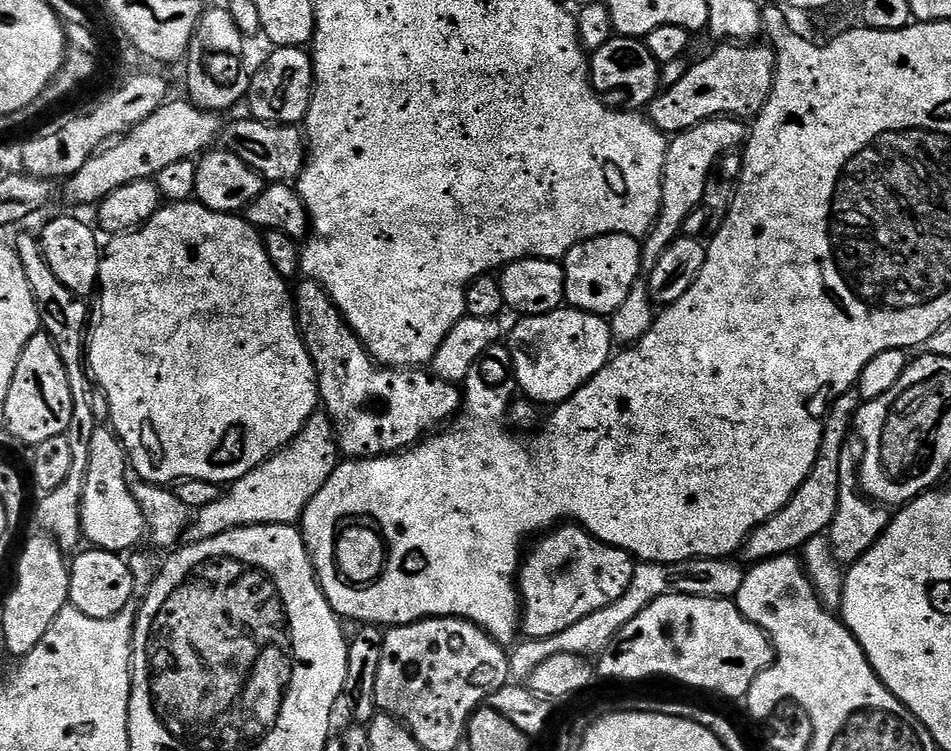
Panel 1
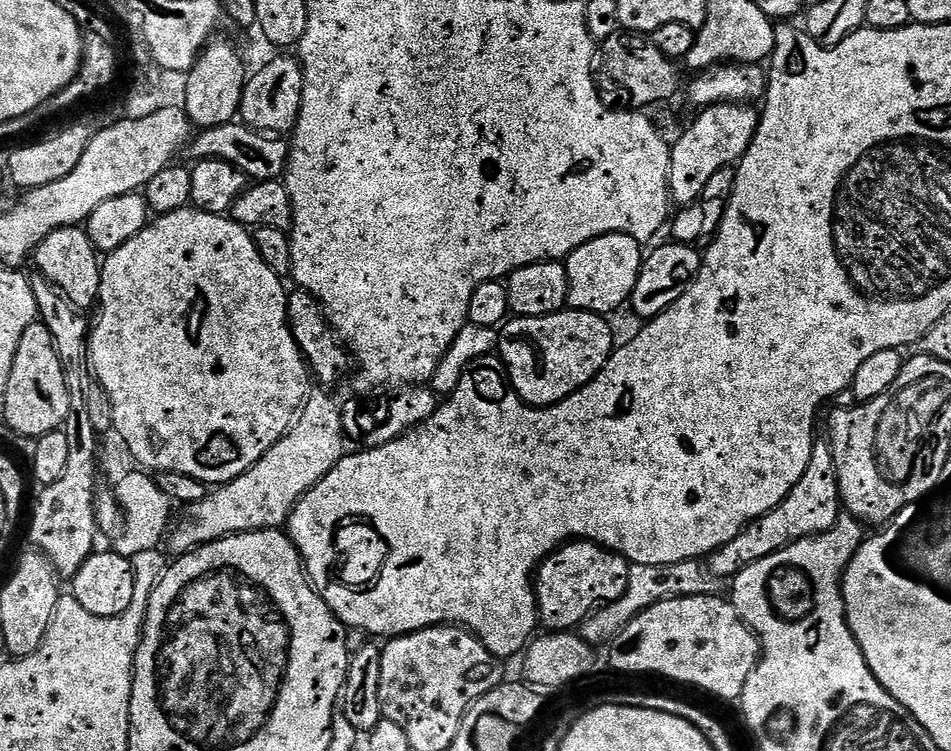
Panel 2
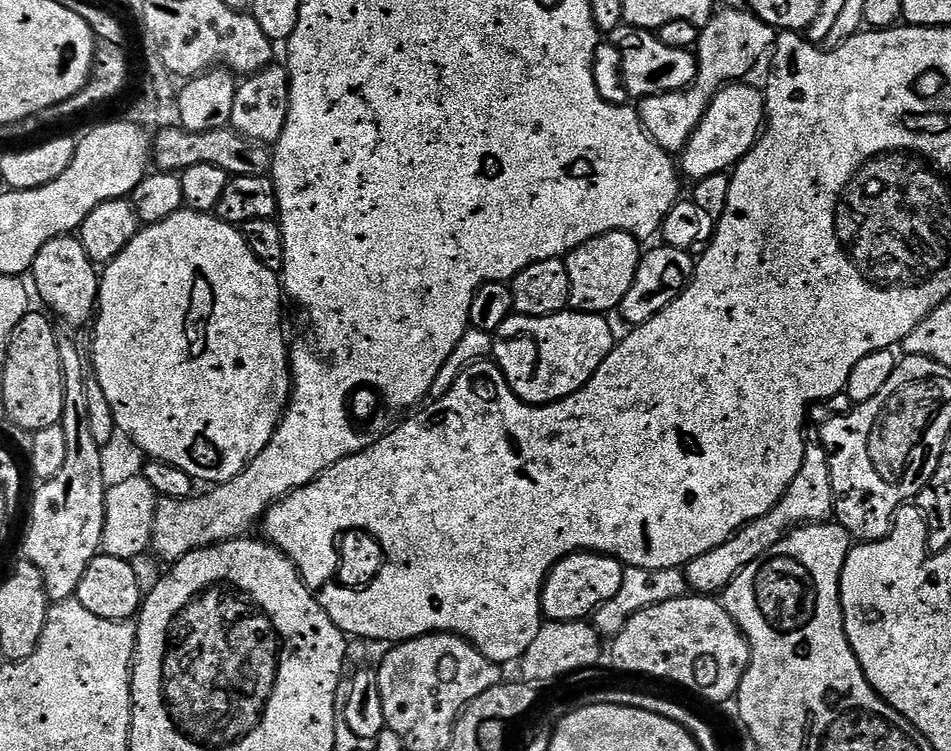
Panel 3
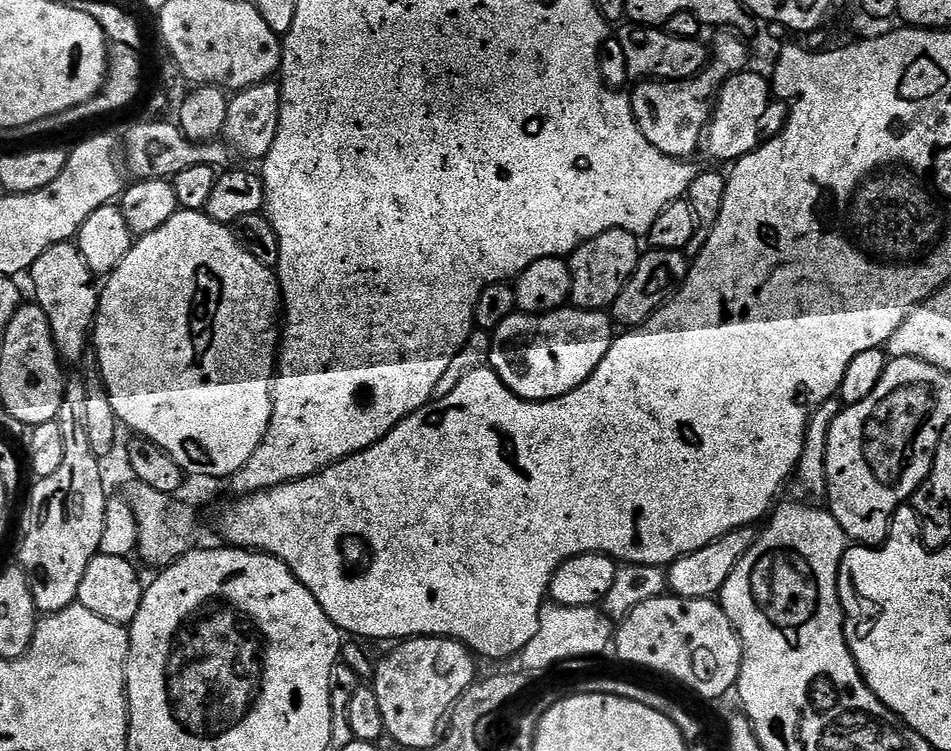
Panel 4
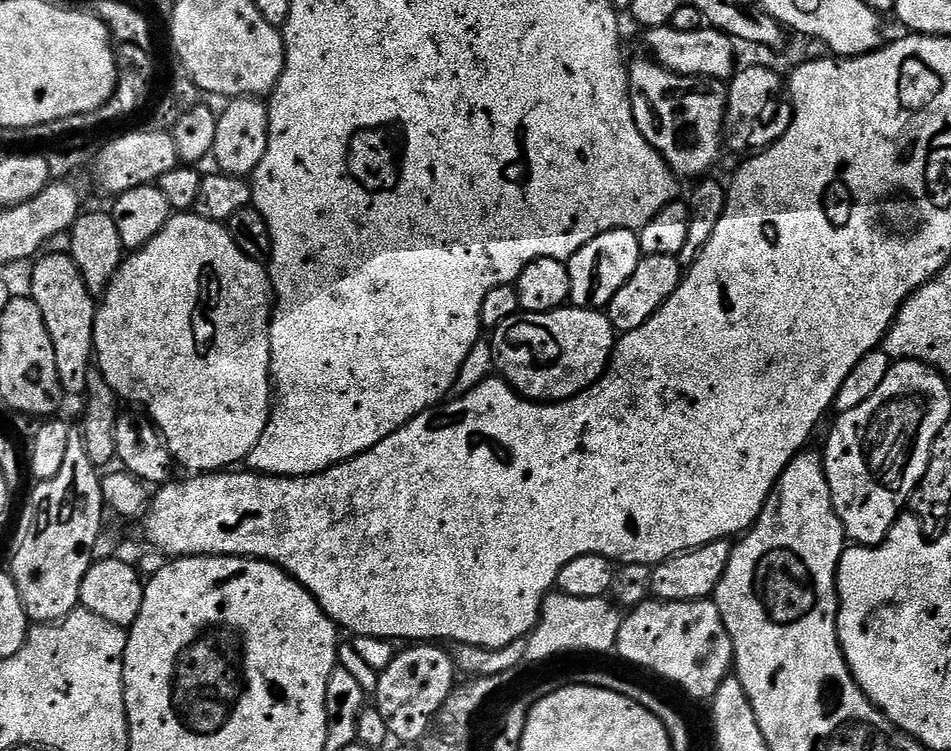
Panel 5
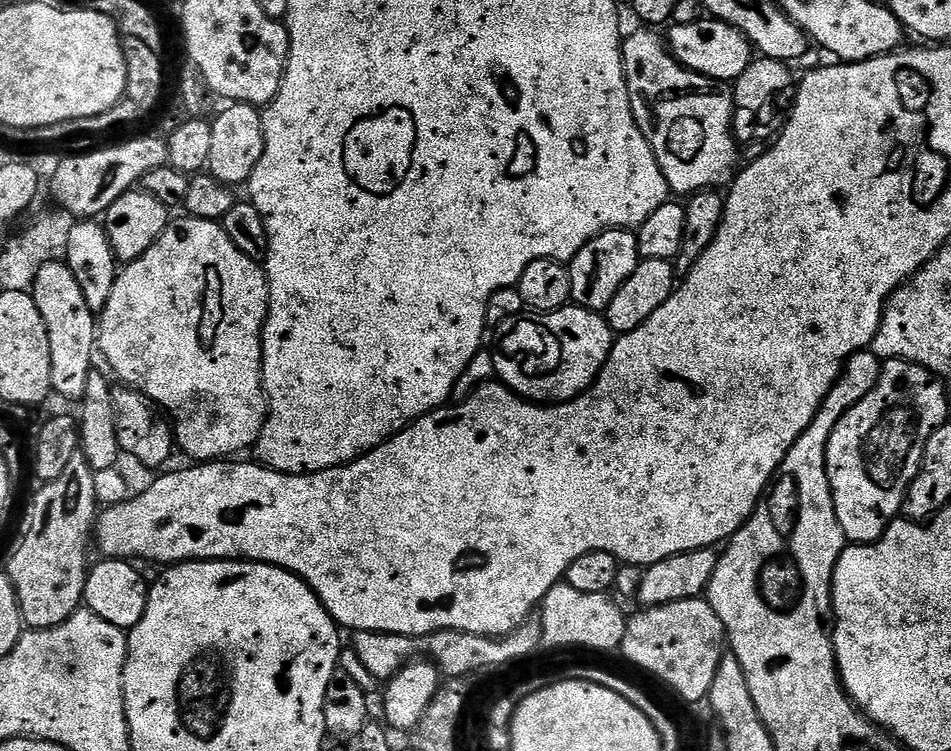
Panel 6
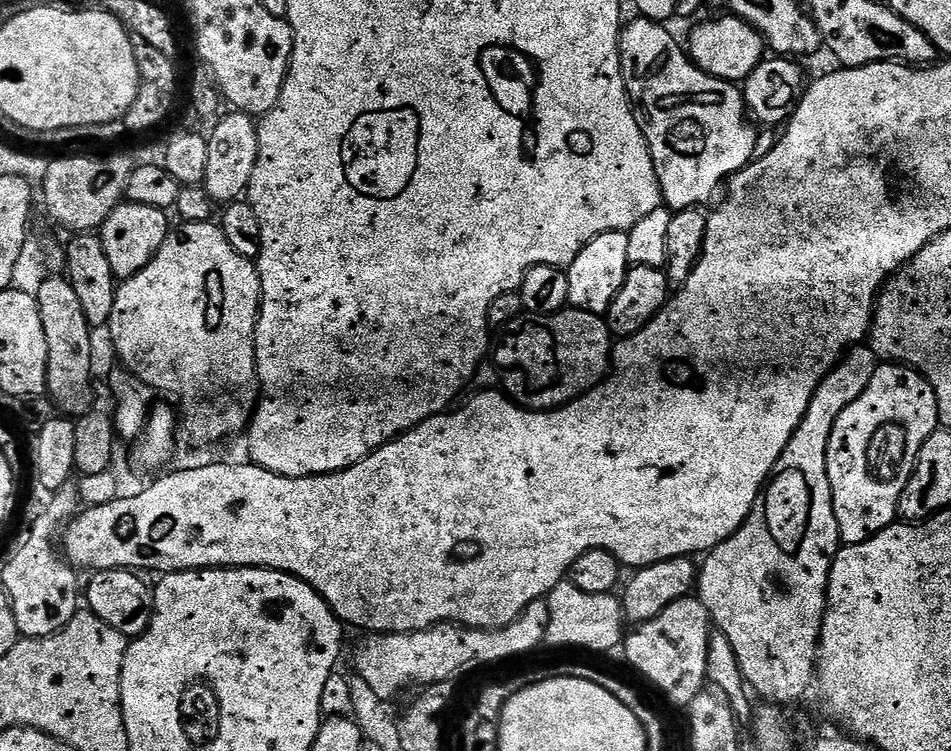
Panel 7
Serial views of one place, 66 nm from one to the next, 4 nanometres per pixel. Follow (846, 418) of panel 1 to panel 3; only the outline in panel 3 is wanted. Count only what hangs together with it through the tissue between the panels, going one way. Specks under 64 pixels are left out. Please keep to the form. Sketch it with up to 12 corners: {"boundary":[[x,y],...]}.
{"boundary":[[806,436],[802,466],[762,518],[698,554],[689,589],[720,594],[794,528],[833,515],[828,451]]}

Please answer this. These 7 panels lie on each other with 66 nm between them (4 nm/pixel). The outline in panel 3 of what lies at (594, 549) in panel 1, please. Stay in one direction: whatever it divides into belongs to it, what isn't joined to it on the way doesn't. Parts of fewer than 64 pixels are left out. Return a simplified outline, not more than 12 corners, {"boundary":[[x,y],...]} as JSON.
{"boundary":[[571,552],[544,579],[549,621],[583,621],[618,594],[625,565]]}

